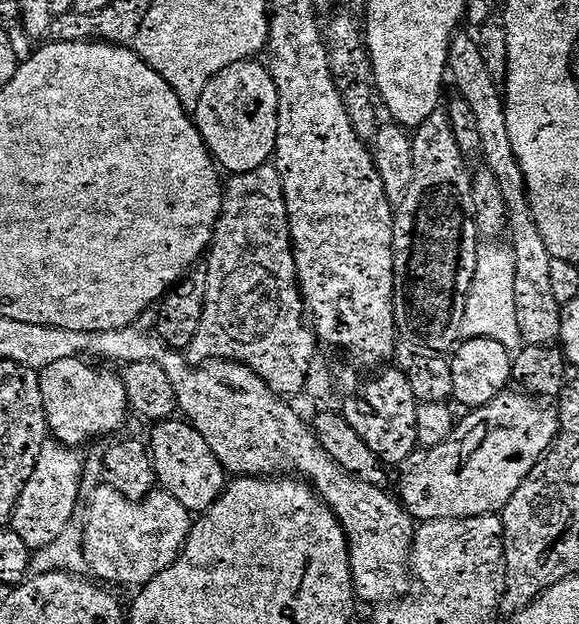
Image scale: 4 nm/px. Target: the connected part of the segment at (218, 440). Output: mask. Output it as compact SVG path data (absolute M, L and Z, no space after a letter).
M212 358L204 360L198 365L200 368L195 368L187 376L187 381L182 381L181 391L179 393L179 408L182 415L186 417L190 423L194 424L208 440L211 441L211 447L219 454L219 461L223 463L223 467L231 474L298 474L300 477L306 478L314 486L315 490L327 501L334 509L339 517L340 523L347 533L347 543L351 549L351 572L355 578L355 593L360 601L368 600L374 606L382 606L390 604L392 600L400 599L408 595L409 587L407 588L407 576L409 580L409 561L415 543L416 521L413 519L410 512L403 507L402 503L394 495L391 496L383 488L378 488L378 483L369 480L360 480L359 477L351 475L338 462L332 458L327 451L321 446L321 442L315 436L315 429L310 423L307 424L299 417L299 412L295 408L290 408L286 404L284 397L276 392L274 388L255 370L250 363L240 362L235 358Z

